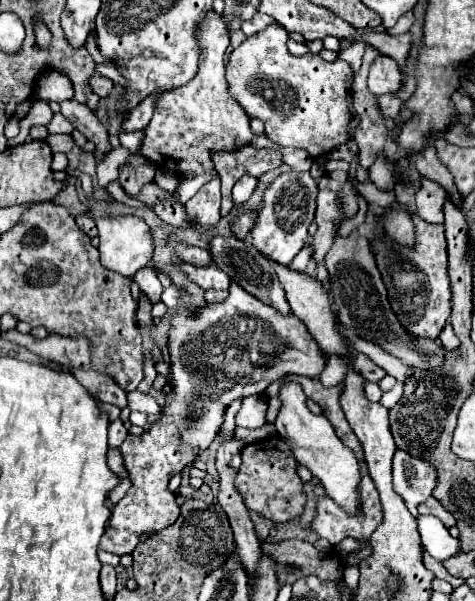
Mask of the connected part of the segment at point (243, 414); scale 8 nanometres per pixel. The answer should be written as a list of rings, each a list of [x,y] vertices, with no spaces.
[[[263,394],[247,396],[243,400],[241,410],[235,416],[235,422],[237,422],[237,426],[255,430],[255,428],[261,428],[267,422],[265,414],[267,414],[267,396],[263,396]]]

